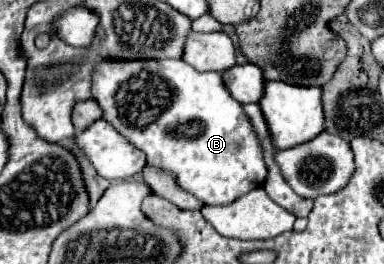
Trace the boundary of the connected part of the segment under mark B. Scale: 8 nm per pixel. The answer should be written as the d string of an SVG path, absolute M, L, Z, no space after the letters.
M105 58L93 68L93 100L101 106L103 118L117 128L147 158L147 166L165 170L189 194L205 206L223 206L259 188L267 176L259 140L241 104L229 96L219 72L197 72L183 60L121 60Z

